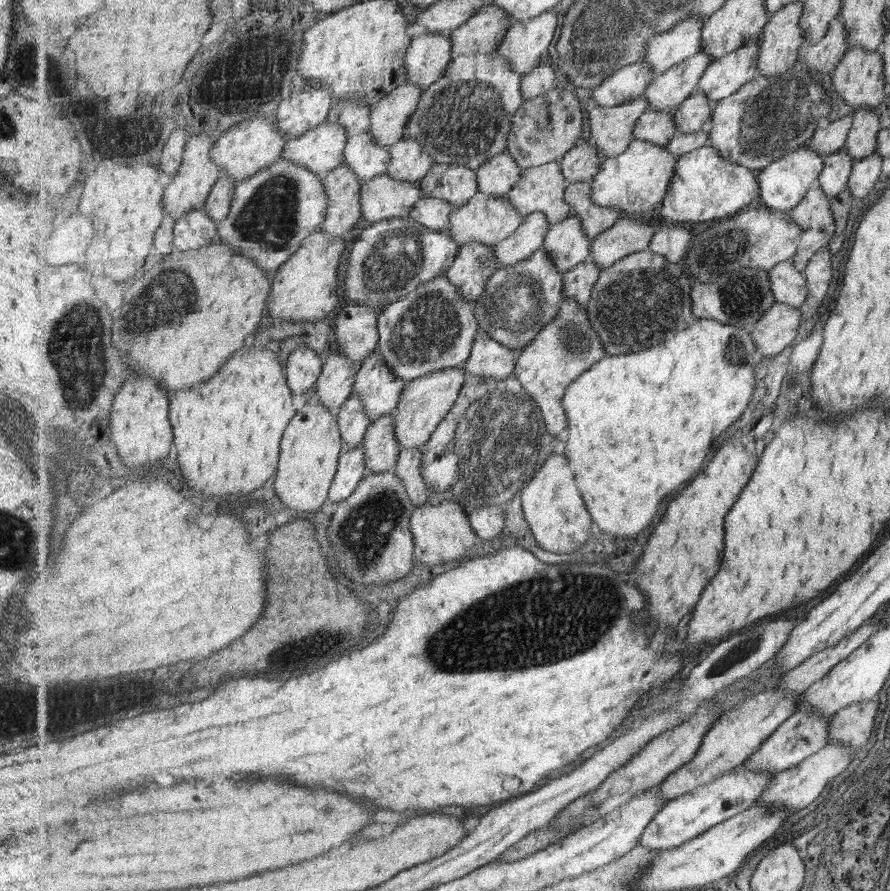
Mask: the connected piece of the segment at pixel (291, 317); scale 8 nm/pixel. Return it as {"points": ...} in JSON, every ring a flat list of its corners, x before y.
{"points":[[320,230,308,236,302,248,274,273,267,314,274,320,280,318,287,322,314,323,329,312,335,312,335,308,339,308,339,294,335,294,339,290,339,264,345,251,347,244,341,236,331,236]]}

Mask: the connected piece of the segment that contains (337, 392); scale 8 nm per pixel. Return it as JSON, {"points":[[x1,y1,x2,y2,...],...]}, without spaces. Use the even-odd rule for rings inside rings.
{"points":[[339,348,332,350,316,383,319,402,333,412,339,411,354,392,358,369,359,365,351,363]]}

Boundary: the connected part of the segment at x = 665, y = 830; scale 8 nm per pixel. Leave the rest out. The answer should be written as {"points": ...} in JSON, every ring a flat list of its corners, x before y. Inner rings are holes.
{"points":[[745,763,735,769,725,771,715,781,699,786,691,791,691,794,685,793,665,804,645,828,642,846,662,853,677,849,686,842,693,841,693,838,701,837,701,834,708,832,713,826,720,825,721,822,729,820,729,817,733,818,744,810,749,810,761,798,761,794,769,788,773,778,776,778,775,773,761,771,761,769,759,771,747,769]]}

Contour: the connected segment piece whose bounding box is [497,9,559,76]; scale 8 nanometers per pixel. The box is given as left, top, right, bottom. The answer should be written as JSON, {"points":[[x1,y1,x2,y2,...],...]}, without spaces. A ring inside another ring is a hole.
{"points":[[557,9,538,18,514,24,505,41,497,48,501,56,511,60,513,70,522,76,545,61,547,50,557,34]]}

